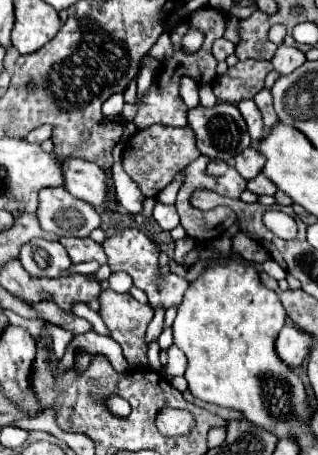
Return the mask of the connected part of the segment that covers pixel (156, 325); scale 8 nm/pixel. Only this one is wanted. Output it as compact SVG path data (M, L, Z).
M155 309L155 317L149 323L149 329L147 329L147 335L145 335L145 345L157 341L157 337L161 335L161 331L163 331L163 315L165 315L163 309Z

